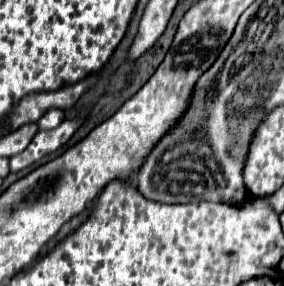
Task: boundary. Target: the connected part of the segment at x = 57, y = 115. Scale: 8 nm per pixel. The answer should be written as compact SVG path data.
M49 109L47 113L45 113L45 117L41 117L39 119L39 129L53 129L53 127L57 127L59 123L63 121L63 109Z

